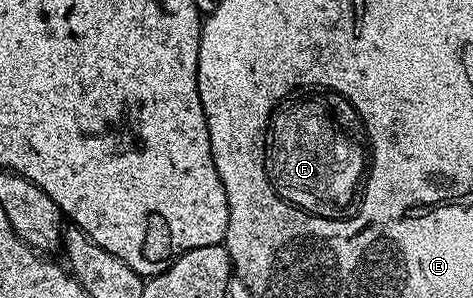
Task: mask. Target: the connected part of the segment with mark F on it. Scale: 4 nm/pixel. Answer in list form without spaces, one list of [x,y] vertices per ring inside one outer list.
[[[337,94],[327,98],[331,99],[315,97],[313,107],[313,97],[297,97],[295,113],[291,109],[290,101],[274,108],[269,124],[269,138],[265,143],[267,174],[271,176],[271,185],[275,188],[275,192],[295,207],[306,211],[308,216],[319,219],[341,219],[352,210],[351,198],[354,195],[356,198],[357,188],[365,175],[365,159],[363,163],[365,135],[361,130],[359,114],[353,110],[348,99]]]

